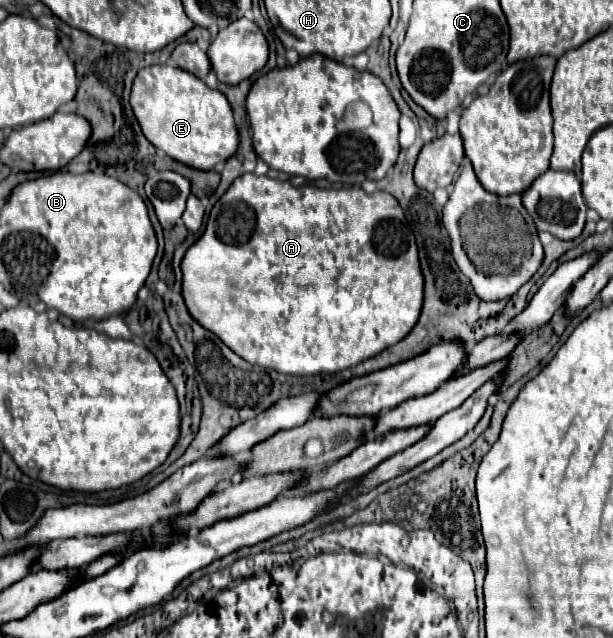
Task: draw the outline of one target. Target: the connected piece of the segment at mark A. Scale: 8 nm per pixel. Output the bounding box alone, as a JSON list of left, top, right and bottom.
[182,174,424,376]

